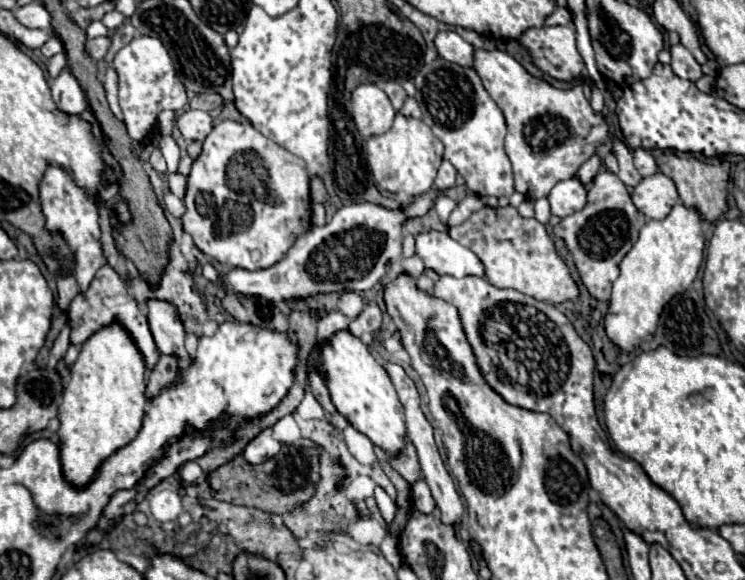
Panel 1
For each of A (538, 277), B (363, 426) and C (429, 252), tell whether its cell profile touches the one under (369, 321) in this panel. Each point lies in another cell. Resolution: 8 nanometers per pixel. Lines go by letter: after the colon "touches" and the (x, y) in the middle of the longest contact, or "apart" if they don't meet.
A: apart
B: touches (351, 333)
C: apart

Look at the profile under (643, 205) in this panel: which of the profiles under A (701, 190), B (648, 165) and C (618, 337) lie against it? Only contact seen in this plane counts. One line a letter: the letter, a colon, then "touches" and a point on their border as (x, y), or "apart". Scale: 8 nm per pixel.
A: touches (672, 181)
B: touches (650, 175)
C: touches (666, 216)

